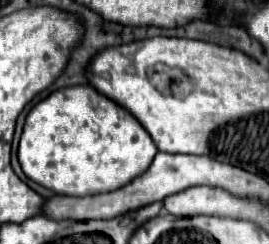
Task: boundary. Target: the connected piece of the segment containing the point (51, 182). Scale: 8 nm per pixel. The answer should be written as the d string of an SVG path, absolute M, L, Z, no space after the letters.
M91 85L53 91L27 115L19 141L23 173L57 195L97 195L115 191L143 175L157 147L143 125L121 105Z

